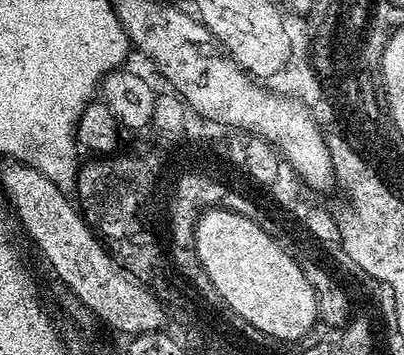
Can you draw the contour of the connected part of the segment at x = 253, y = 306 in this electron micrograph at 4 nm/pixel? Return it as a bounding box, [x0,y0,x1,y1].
[194,208,312,337]

